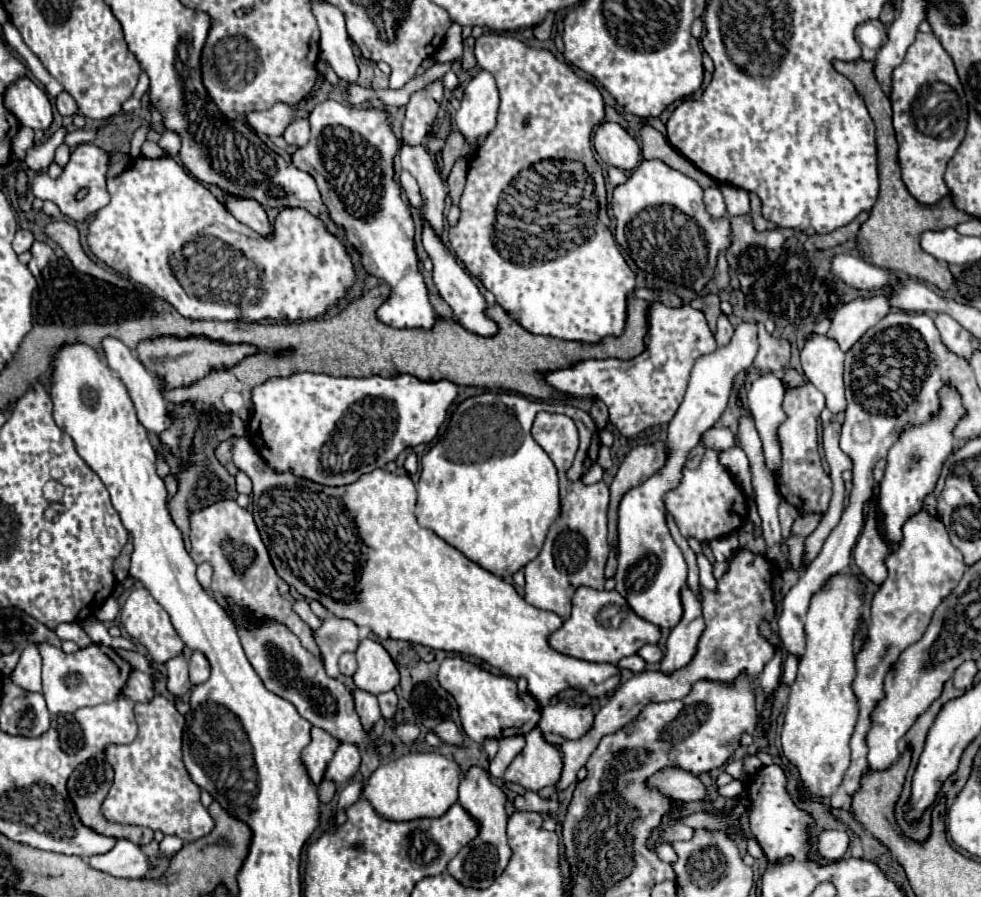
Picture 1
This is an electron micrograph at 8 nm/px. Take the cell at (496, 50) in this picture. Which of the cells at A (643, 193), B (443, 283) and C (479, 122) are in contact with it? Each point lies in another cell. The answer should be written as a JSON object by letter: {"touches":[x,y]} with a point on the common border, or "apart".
{"A":{"touches":[616,241]},"B":{"touches":[458,259]},"C":{"touches":[498,105]}}

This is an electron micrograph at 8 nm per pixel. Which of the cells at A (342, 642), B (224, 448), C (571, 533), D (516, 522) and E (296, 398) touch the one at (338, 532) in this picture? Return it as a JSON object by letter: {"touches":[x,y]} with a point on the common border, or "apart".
{"A":{"touches":[349,619]},"B":{"touches":[235,464]},"C":{"touches":[542,609]},"D":{"touches":[448,542]},"E":{"touches":[304,477]}}

